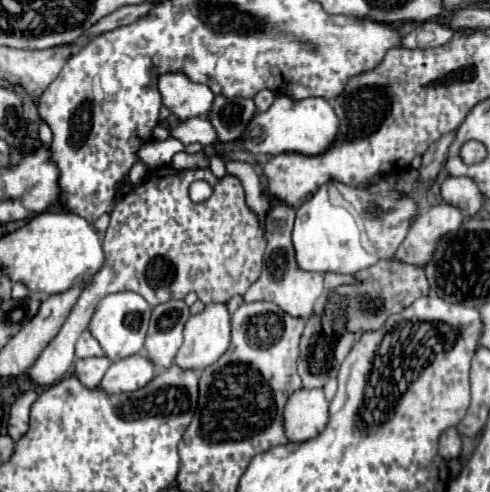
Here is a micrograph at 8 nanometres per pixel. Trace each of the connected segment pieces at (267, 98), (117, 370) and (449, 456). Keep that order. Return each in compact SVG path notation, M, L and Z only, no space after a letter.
M264 90L264 92L258 92L254 96L254 104L256 104L256 110L258 112L266 112L272 106L272 102L274 102L274 92Z
M128 356L124 360L112 362L108 372L104 374L98 390L106 394L122 394L122 392L134 392L148 384L152 380L156 368L146 356Z
M448 428L442 432L440 436L440 456L444 460L456 460L462 452L462 440L460 440L460 434L456 428Z

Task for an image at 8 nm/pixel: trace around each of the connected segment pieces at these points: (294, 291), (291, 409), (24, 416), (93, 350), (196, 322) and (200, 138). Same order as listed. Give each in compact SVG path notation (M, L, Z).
M276 202L274 208L268 212L268 216L266 216L266 240L268 240L268 246L266 246L266 254L264 254L262 274L248 288L248 292L244 294L244 300L246 302L268 300L268 302L278 304L286 314L290 314L294 318L308 320L312 316L312 312L314 312L316 300L324 292L324 284L322 284L322 274L304 272L304 270L296 268L294 248L292 248L292 240L290 240L294 214L296 214L294 208L288 208L288 206L280 204L280 202Z
M322 388L296 390L284 408L284 428L290 442L316 438L328 424L330 402Z
M26 392L22 396L22 402L12 404L10 420L8 420L8 434L14 440L20 440L26 434L26 430L28 430L28 412L30 412L30 406L36 398L38 398L36 392Z
M82 332L82 336L76 342L76 358L92 358L92 356L102 356L100 344L90 336L90 332Z
M208 304L204 312L190 316L184 326L184 342L174 358L174 364L182 370L204 370L214 364L230 344L230 312L226 304Z
M170 114L166 122L168 122L170 136L180 140L182 144L200 142L200 144L204 144L204 150L208 156L214 156L222 150L222 148L212 148L212 144L216 144L216 132L214 132L212 124L208 124L208 120L204 120L204 118L180 120L174 114Z

